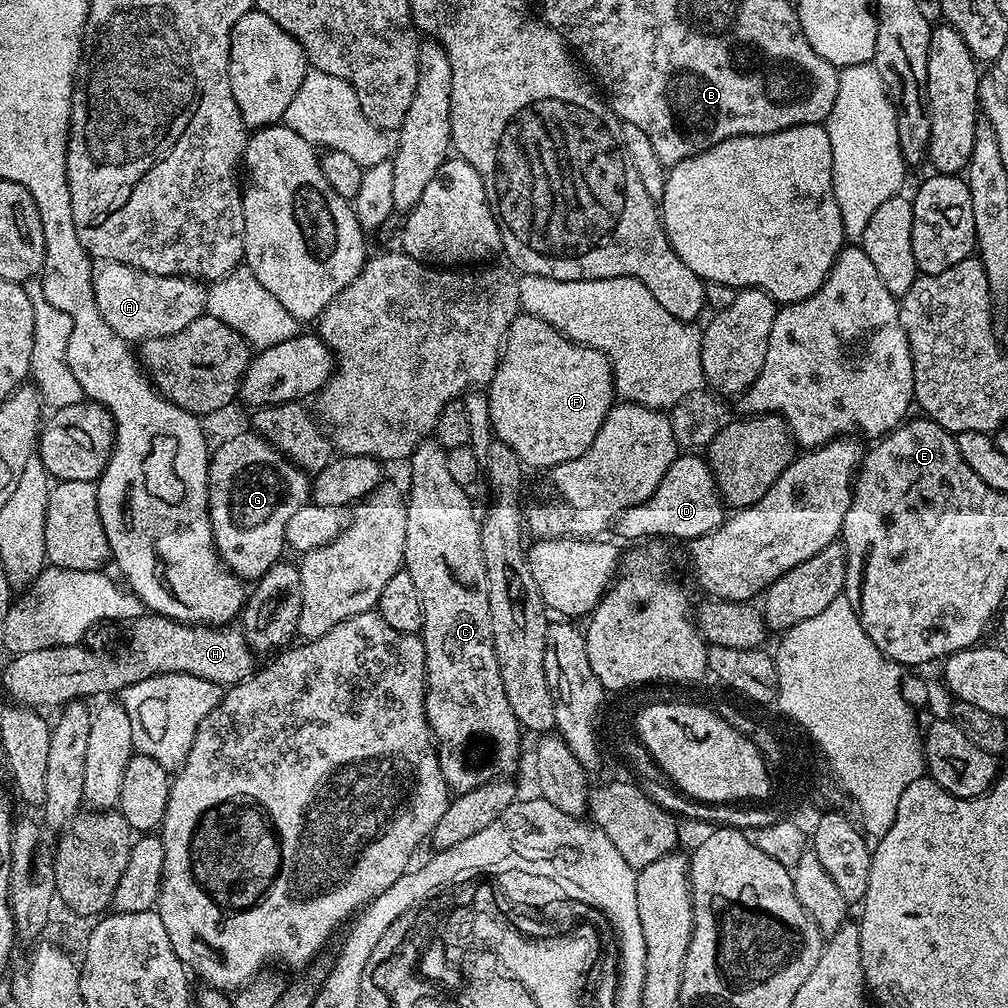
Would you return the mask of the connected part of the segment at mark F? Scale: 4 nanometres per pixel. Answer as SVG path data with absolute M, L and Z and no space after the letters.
M527 314L513 318L508 335L504 338L496 373L487 384L486 391L495 439L510 446L520 463L529 469L551 470L556 464L586 454L590 442L594 442L594 434L598 434L614 403L614 381L608 359L596 348L567 340L558 330L554 330L554 326L550 326L550 322L542 322L542 318Z

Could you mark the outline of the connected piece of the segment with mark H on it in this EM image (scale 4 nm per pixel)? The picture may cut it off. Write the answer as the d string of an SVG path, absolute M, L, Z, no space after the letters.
M143 614L136 620L136 624L132 624L128 628L128 637L124 640L124 649L121 650L117 656L111 656L108 652L95 652L92 648L83 648L85 645L80 642L65 642L57 644L55 648L36 648L28 653L20 655L13 655L11 659L4 665L4 688L13 696L15 703L20 706L27 706L33 710L45 710L44 708L55 709L57 706L63 706L69 702L75 701L77 698L88 698L84 696L104 696L107 692L116 692L116 694L123 693L124 689L134 686L138 682L142 682L151 676L161 676L162 674L170 674L171 672L181 672L182 674L190 674L196 678L206 678L210 682L219 684L221 686L231 686L233 684L240 684L247 680L253 672L257 671L258 663L257 657L254 655L252 647L246 642L243 631L236 626L213 626L211 623L201 624L183 624L180 620L171 620L165 616L158 616L155 614Z

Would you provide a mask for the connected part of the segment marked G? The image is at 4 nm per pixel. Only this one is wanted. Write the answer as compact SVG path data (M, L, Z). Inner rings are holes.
M245 430L240 432L237 436L232 436L229 440L224 440L220 445L215 445L214 451L211 453L208 462L208 513L212 519L212 533L214 534L214 542L216 543L216 552L220 555L221 560L224 562L225 568L229 572L240 577L245 582L255 582L261 576L266 574L266 570L270 570L270 566L281 563L283 552L286 552L286 545L284 543L284 535L286 534L286 522L290 522L294 512L298 510L298 506L309 503L310 500L310 476L304 469L299 468L296 463L283 456L278 449L261 438L257 432Z

